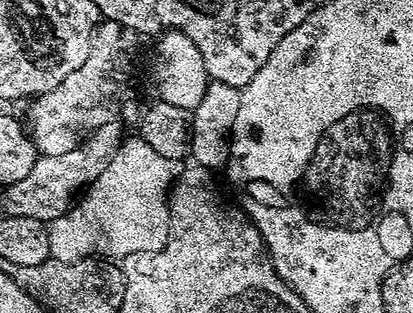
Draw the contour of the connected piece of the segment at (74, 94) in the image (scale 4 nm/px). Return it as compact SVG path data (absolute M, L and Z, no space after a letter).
M104 20L96 27L96 37L92 40L86 62L82 62L74 74L66 74L66 78L62 78L54 90L31 101L30 135L39 155L66 154L66 150L74 150L74 146L78 146L85 136L121 115L120 103L124 100L124 91L132 76L136 40L138 34L134 30L113 20Z

